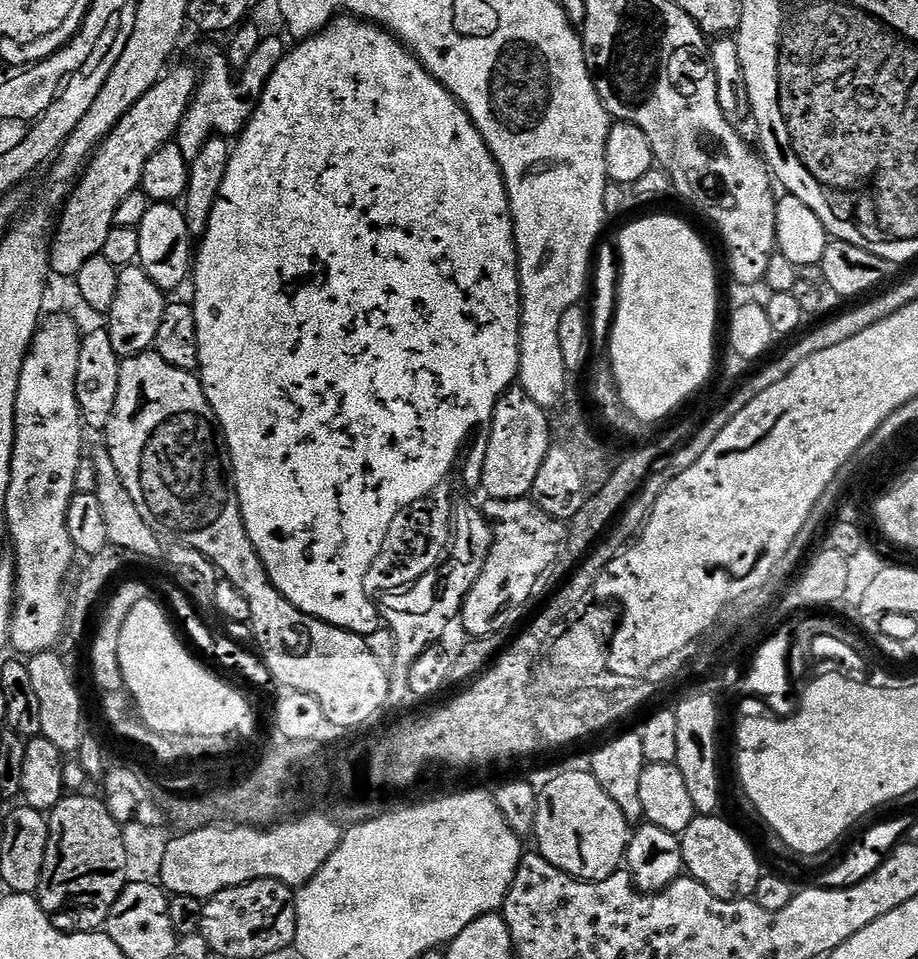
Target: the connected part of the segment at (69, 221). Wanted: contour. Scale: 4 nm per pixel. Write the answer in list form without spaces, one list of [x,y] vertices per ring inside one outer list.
[[[173,67],[114,126],[114,130],[92,153],[84,175],[76,181],[62,205],[54,228],[50,268],[60,276],[74,278],[90,258],[101,255],[106,246],[106,234],[114,226],[114,214],[127,196],[140,188],[146,162],[156,151],[175,137],[178,126],[190,106],[198,87],[198,72],[192,68]]]

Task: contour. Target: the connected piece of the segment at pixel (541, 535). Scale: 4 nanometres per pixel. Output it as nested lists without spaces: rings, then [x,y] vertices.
[[[485,499],[483,503],[483,514],[492,525],[492,545],[482,566],[482,574],[478,574],[470,594],[466,594],[460,607],[458,624],[468,631],[469,637],[503,633],[512,615],[527,600],[533,599],[534,582],[538,582],[554,558],[560,556],[566,535],[565,525],[552,516],[545,516],[544,511],[531,499]]]

